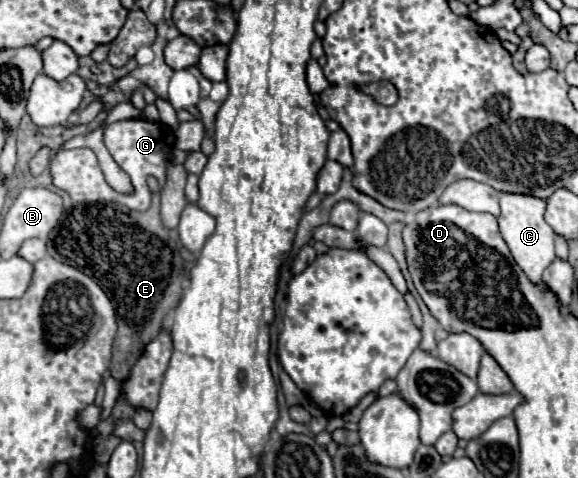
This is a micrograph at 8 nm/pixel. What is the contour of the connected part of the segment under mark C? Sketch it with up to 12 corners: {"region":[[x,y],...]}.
{"region":[[500,195],[500,233],[534,285],[556,259],[546,201]]}

